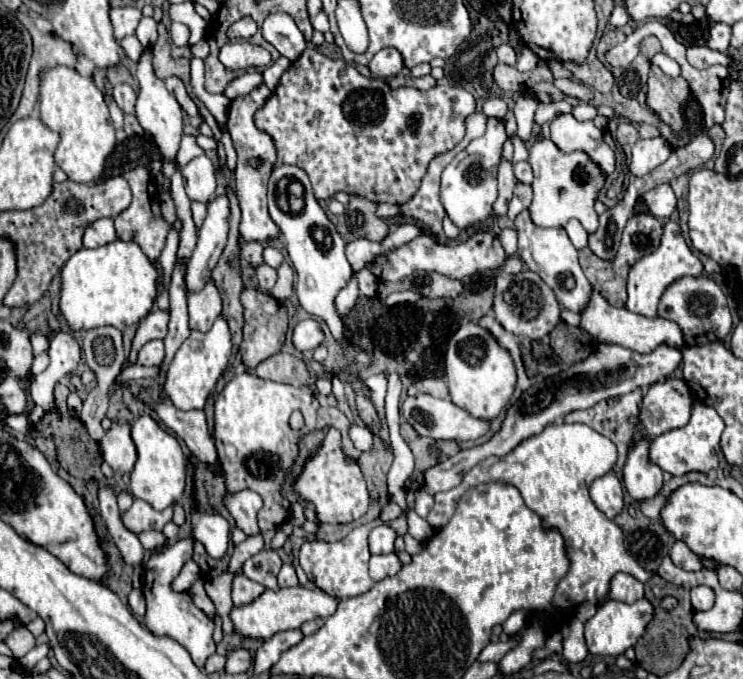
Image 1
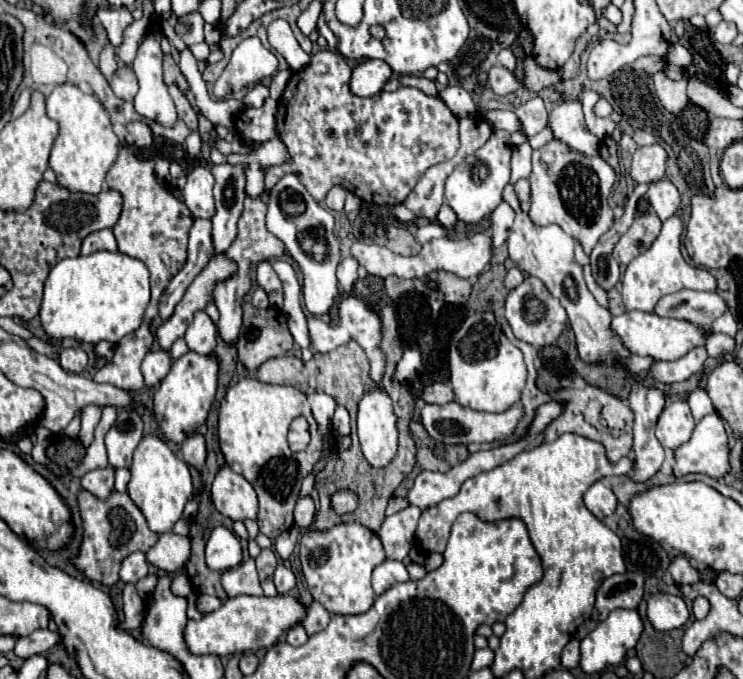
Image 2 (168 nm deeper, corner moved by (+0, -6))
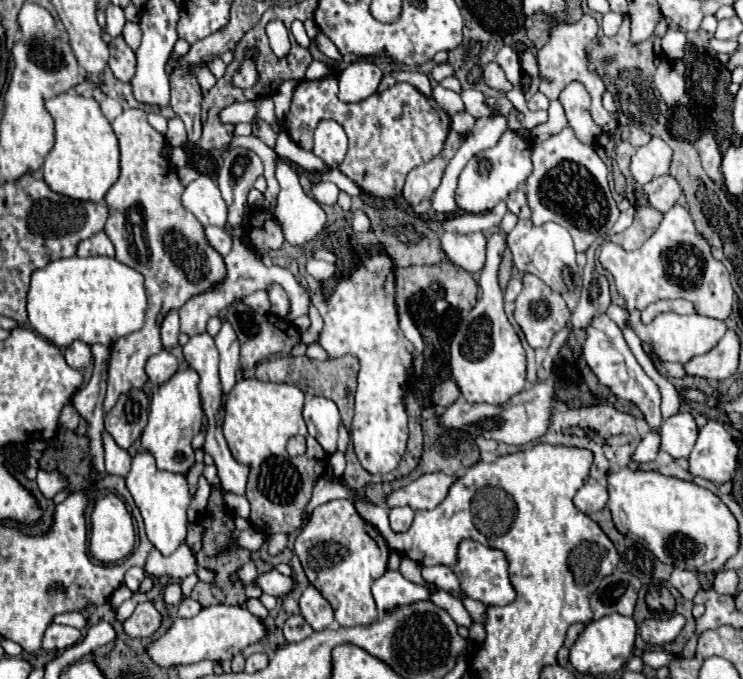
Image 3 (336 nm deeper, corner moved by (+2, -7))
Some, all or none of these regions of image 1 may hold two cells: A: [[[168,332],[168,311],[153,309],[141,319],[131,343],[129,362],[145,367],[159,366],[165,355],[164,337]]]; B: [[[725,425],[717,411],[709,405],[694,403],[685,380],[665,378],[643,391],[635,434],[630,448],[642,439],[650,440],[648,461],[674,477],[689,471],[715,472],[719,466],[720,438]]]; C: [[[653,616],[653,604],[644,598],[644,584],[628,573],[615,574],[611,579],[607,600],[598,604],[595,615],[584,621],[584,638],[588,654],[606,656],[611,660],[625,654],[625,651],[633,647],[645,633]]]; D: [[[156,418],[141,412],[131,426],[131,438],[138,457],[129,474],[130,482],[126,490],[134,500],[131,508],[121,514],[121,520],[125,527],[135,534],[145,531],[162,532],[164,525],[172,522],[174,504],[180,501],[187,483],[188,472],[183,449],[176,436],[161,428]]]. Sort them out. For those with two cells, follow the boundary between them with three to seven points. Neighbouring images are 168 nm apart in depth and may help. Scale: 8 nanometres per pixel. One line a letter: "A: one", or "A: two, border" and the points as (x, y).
A: two, border (163, 340), (158, 338), (149, 340), (137, 352), (137, 362)
B: two, border (694, 403), (691, 406), (688, 420), (682, 426), (659, 433), (650, 440)
C: two, border (643, 598), (638, 598), (630, 603), (615, 598), (607, 600)
D: two, border (134, 499), (145, 500), (156, 510), (171, 504), (173, 505)

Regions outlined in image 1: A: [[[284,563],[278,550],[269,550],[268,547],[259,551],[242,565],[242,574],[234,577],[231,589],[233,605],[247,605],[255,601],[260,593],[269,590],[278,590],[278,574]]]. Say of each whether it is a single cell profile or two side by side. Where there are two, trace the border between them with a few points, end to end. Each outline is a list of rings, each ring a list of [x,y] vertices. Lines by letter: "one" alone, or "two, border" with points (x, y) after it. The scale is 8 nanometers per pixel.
A: two, border (242, 573), (244, 576), (255, 580), (265, 587)

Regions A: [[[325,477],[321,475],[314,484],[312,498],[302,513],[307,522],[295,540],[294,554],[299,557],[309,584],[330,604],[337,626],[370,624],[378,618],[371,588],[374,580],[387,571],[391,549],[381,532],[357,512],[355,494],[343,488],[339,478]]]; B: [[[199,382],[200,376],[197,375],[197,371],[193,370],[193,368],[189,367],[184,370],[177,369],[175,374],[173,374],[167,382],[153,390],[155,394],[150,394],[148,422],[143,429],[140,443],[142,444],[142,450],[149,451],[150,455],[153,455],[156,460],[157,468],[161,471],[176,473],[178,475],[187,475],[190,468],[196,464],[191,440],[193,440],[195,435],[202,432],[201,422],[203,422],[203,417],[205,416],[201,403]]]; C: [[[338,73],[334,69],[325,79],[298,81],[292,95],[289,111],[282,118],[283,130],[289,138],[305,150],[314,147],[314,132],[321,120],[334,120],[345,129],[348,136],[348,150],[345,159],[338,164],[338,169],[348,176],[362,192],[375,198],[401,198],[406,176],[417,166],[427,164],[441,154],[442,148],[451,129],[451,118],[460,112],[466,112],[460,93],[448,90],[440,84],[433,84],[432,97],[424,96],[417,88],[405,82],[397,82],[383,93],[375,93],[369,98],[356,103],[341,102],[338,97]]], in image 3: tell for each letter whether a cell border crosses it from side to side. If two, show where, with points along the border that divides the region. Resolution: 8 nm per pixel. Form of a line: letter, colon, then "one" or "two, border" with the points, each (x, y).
A: two, border (353, 503), (345, 498), (329, 499), (318, 505), (304, 518)
B: one
C: two, border (432, 97), (440, 107), (449, 116)

